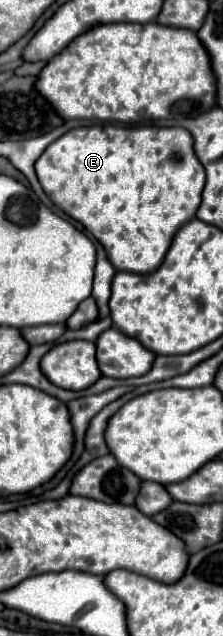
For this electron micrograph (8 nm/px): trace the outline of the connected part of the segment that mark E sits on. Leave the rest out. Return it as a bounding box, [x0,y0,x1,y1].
[36,124,206,274]

